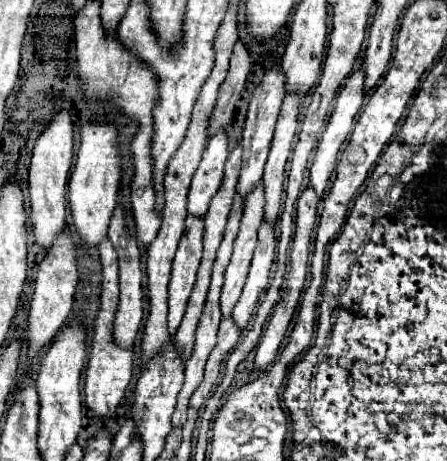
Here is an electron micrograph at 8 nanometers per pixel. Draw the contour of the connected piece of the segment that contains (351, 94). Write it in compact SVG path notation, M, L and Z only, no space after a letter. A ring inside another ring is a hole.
M359 69L343 85L343 89L337 97L337 105L335 105L331 117L329 117L327 129L325 129L325 133L319 139L319 145L317 145L317 153L315 153L315 159L313 159L313 165L311 165L311 187L317 193L317 197L323 197L323 193L325 193L325 187L327 187L327 183L329 183L333 171L335 171L337 155L341 151L341 145L345 143L345 139L353 131L353 123L355 123L355 117L357 117L361 105L363 105L363 95L361 95L361 69Z

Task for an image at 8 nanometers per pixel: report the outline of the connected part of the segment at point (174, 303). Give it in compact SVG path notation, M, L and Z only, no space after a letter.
M187 217L185 233L179 241L169 281L169 315L167 315L169 335L175 335L177 327L181 325L191 289L195 285L197 267L201 263L201 239L203 239L203 221Z

